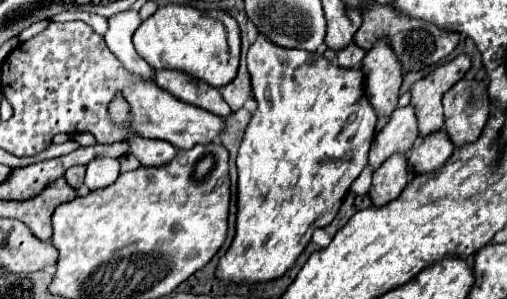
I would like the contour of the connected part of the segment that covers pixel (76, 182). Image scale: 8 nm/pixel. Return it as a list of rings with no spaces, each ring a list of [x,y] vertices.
[[[77,165],[77,167],[67,169],[65,181],[67,181],[73,189],[83,191],[83,189],[85,189],[85,183],[83,183],[83,181],[85,181],[85,167],[83,167],[83,165]]]

